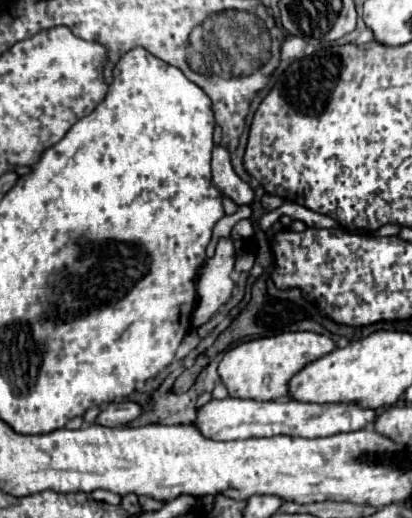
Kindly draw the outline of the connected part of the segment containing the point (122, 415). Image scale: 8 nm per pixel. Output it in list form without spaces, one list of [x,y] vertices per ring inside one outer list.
[[[121,401],[117,405],[109,403],[105,409],[101,409],[95,423],[103,427],[119,427],[119,425],[127,425],[137,415],[141,415],[141,405],[137,403],[131,403],[131,401]]]

